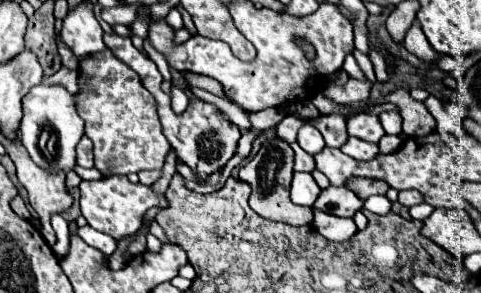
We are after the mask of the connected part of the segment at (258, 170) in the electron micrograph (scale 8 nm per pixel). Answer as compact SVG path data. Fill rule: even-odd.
M278 135L262 143L256 157L252 157L250 163L246 163L240 169L240 179L252 185L250 195L250 207L264 219L270 221L282 221L288 225L310 225L312 223L312 209L310 207L298 207L290 201L290 181L292 181L292 165L294 165L294 151L292 147L282 141Z

